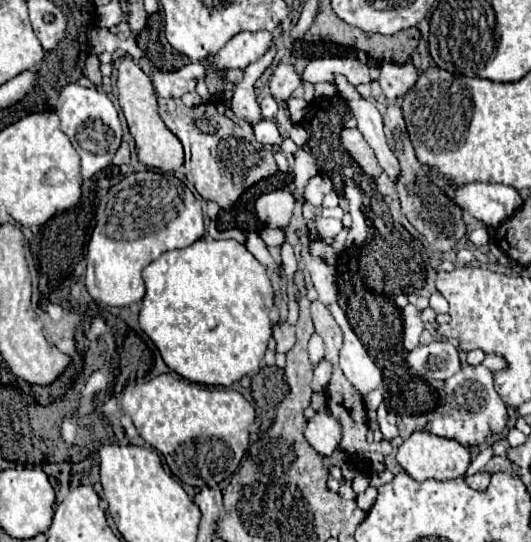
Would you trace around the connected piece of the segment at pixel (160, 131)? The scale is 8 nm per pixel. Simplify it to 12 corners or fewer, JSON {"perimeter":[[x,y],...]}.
{"perimeter":[[117,70],[119,106],[139,162],[174,172],[183,146],[157,114],[150,77]]}

